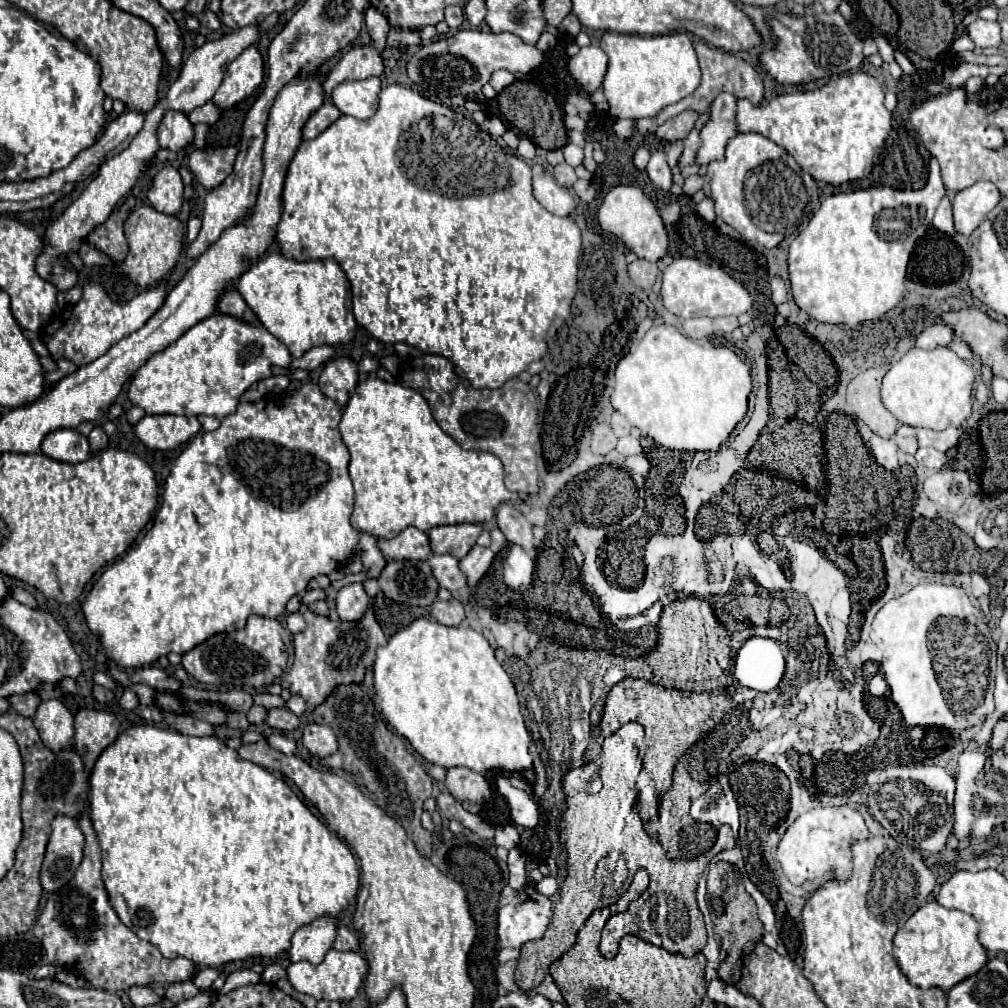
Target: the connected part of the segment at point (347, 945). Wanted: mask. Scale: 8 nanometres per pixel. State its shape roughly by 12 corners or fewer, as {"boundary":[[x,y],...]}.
{"boundary":[[340,926],[334,940],[338,951],[359,951],[356,932]]}

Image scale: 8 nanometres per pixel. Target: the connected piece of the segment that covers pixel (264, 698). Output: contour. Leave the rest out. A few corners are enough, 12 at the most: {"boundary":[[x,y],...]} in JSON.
{"boundary":[[254,694],[254,704],[266,708],[284,708],[286,702],[272,694]]}

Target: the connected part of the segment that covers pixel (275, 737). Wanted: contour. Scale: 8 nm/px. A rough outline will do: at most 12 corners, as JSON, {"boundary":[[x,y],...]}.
{"boundary":[[274,730],[268,736],[272,748],[294,754],[296,742],[290,734]]}

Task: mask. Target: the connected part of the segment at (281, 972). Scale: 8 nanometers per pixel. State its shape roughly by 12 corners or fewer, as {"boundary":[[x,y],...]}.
{"boundary":[[278,964],[266,966],[261,981],[274,984],[286,977],[286,970]]}

